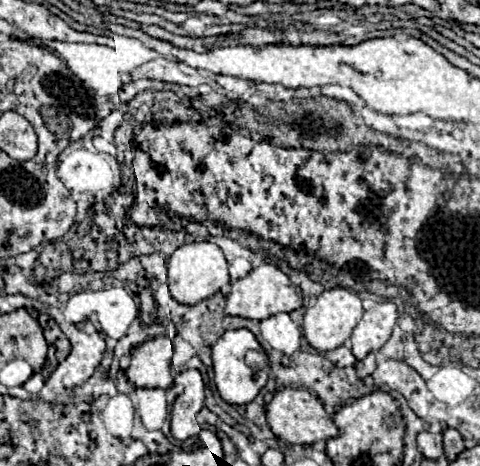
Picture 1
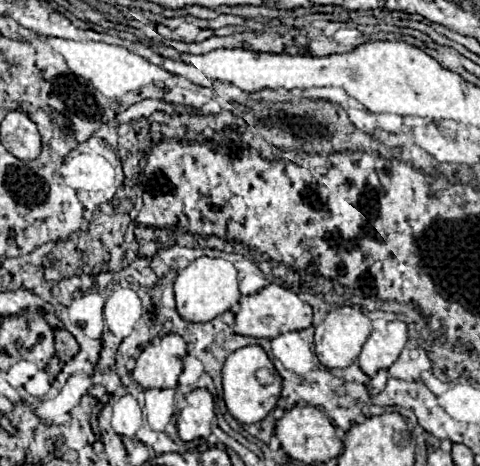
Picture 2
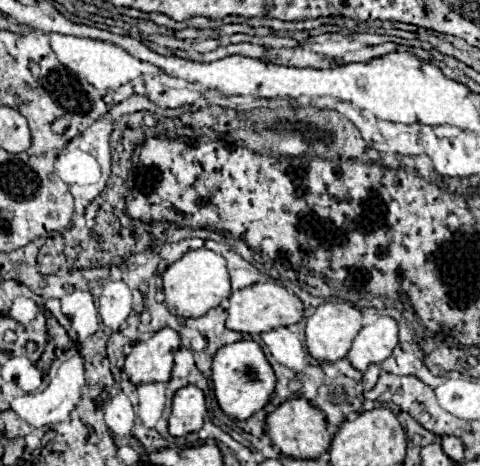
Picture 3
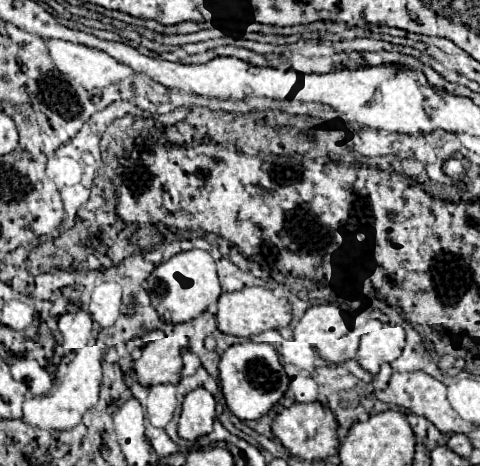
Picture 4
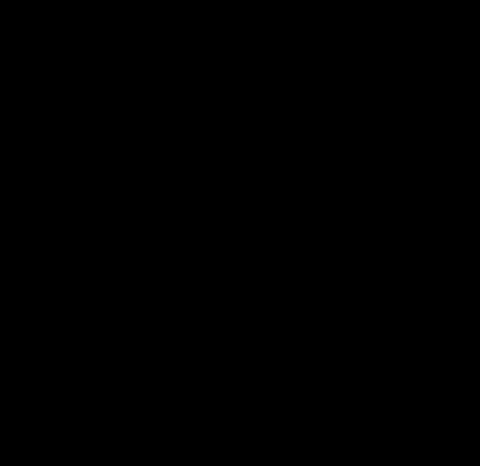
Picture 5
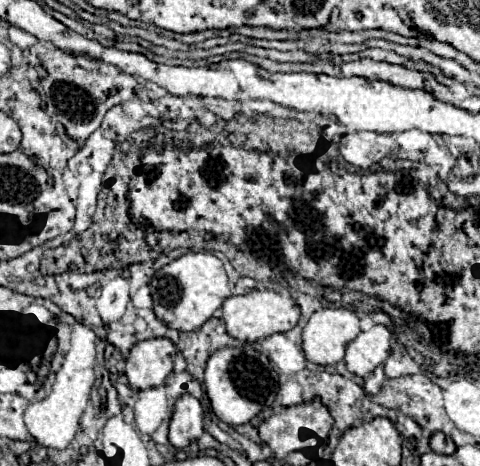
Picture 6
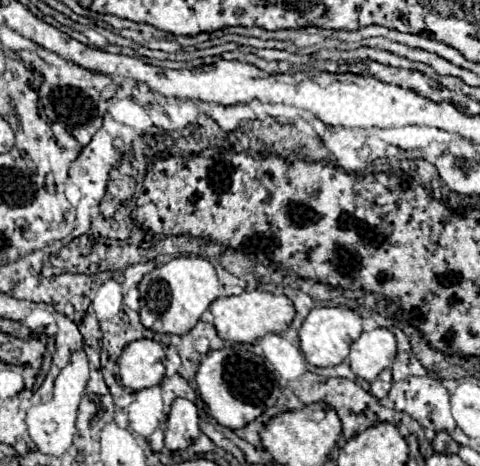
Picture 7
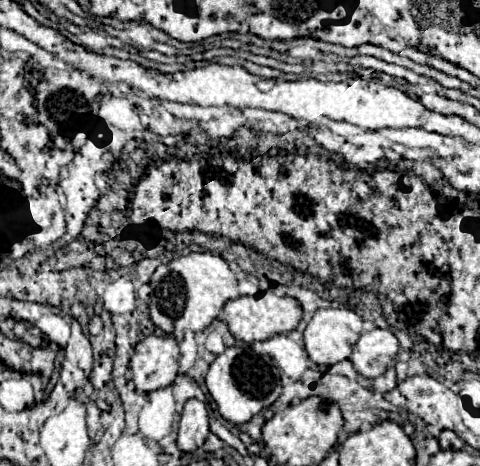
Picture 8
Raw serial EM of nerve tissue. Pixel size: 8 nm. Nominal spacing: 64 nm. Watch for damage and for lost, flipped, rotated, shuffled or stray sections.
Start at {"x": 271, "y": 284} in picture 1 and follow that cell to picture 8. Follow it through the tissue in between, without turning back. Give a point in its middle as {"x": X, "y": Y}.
{"x": 254, "y": 319}

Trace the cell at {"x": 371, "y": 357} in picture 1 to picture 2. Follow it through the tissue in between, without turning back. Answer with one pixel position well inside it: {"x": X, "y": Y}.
{"x": 377, "y": 385}

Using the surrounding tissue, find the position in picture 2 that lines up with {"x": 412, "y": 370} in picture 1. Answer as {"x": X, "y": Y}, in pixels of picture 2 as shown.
{"x": 422, "y": 386}

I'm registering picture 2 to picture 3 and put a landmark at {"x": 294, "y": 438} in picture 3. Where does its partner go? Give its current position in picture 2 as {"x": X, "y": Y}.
{"x": 302, "y": 445}

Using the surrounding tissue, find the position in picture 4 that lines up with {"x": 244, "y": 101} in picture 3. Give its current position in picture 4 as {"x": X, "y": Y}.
{"x": 234, "y": 102}

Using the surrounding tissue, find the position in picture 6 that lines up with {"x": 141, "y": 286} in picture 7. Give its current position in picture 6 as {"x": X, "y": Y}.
{"x": 148, "y": 284}

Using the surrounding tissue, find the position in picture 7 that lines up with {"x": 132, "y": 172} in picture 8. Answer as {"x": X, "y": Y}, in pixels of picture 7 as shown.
{"x": 140, "y": 169}

